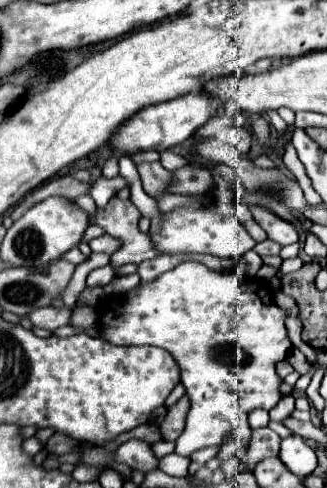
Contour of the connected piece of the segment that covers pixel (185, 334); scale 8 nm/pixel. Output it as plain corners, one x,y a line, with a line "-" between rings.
183,261
175,269
159,275
155,281
143,285
137,297
129,299
121,307
121,315
111,319
103,327
103,337
115,345
157,345
167,349
181,367
181,383
191,399
191,409
187,413
187,425
177,439
175,453
181,457
191,457
191,453
223,443
227,433
247,445
251,439
251,429
247,415
251,409
273,409
281,399
281,379
275,373
275,363
285,359
291,349
287,339
283,311
273,301
271,287
261,281
245,281
237,273
217,273
207,269
203,263

